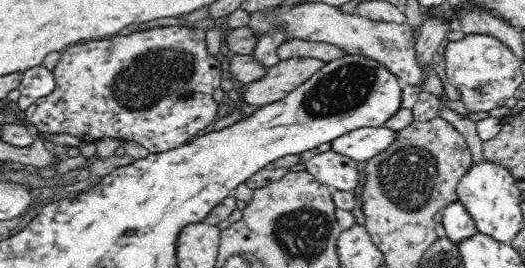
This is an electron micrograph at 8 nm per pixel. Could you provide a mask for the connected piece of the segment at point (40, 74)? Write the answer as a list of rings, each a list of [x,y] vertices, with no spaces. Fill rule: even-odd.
[[[42,65],[30,68],[22,72],[16,92],[19,93],[16,100],[16,114],[20,117],[26,113],[27,108],[38,98],[48,95],[54,89],[54,76],[51,71]]]

